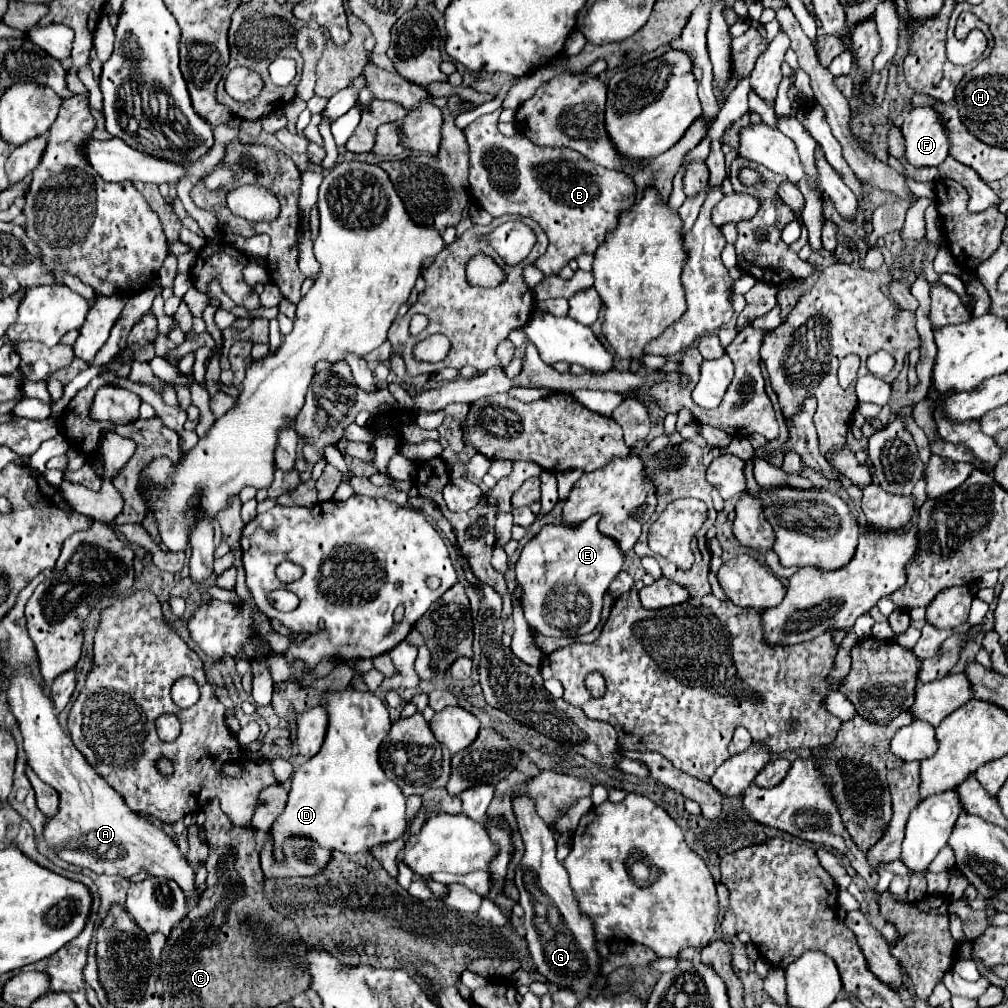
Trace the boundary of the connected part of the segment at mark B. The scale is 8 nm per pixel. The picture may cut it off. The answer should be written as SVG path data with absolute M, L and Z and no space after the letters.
M500 107L492 114L480 116L464 128L470 146L470 186L472 198L492 216L516 214L532 218L546 232L550 246L536 266L546 274L558 274L572 258L594 254L602 240L616 228L624 210L636 200L636 186L624 172L602 168L586 160L576 150L542 148L526 136L506 138L496 128Z

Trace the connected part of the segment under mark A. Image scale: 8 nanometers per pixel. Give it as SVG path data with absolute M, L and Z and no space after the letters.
M26 670L12 680L8 698L10 710L24 736L28 766L40 776L40 780L60 794L60 810L48 820L44 830L44 836L56 854L70 864L90 868L98 874L130 878L138 872L148 872L150 876L170 878L182 888L186 898L198 900L204 890L196 886L196 872L180 852L178 844L146 816L130 810L122 796L114 792L114 788L110 788L110 784L106 784L94 768L90 768L70 736L60 728L52 700L40 690Z

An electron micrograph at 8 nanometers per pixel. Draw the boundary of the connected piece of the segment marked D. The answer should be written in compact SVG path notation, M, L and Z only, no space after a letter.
M352 686L324 692L320 706L328 710L328 732L320 752L294 772L286 808L272 824L276 860L282 860L280 850L288 836L306 836L346 854L406 836L404 794L386 778L378 758L378 748L392 726L388 706L374 692L360 692Z

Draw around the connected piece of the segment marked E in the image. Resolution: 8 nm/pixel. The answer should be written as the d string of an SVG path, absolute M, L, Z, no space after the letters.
M594 514L578 526L546 524L522 548L516 562L516 580L524 590L522 608L528 624L544 636L574 638L592 632L600 622L602 596L624 564L624 552L618 542L598 532L600 518Z

